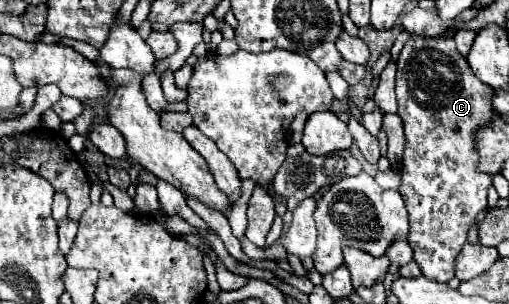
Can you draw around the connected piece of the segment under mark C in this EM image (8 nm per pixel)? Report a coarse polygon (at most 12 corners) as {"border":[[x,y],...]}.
{"border":[[455,41],[397,59],[399,193],[413,261],[455,277],[491,175],[475,129],[493,115]]}

